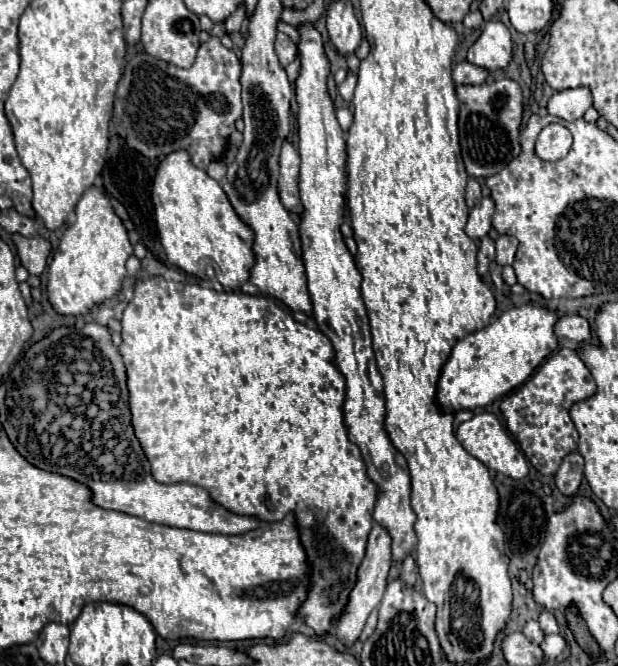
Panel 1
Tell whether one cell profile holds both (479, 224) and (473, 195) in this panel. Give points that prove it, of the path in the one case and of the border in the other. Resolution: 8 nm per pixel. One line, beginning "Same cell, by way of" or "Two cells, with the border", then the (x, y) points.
Two cells, with the border (470, 208), (473, 208), (475, 205), (477, 205), (478, 202), (481, 202), (482, 197)

